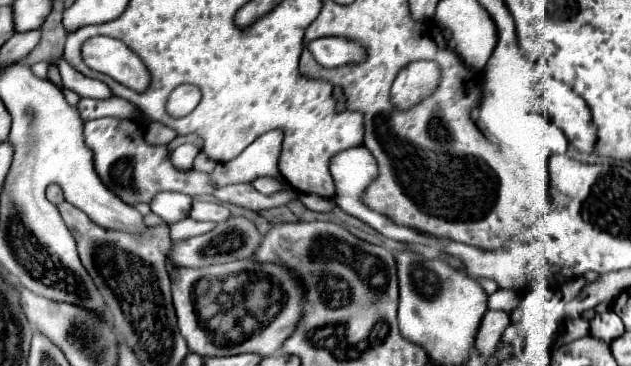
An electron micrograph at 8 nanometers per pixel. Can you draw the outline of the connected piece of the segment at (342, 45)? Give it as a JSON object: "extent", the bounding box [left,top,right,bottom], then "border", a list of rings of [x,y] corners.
{"extent":[310,37,366,67],"border":[[[322,37],[310,43],[310,51],[314,59],[322,67],[340,67],[340,65],[350,65],[360,63],[366,57],[366,51],[362,49],[364,45],[346,39],[346,37]]]}

